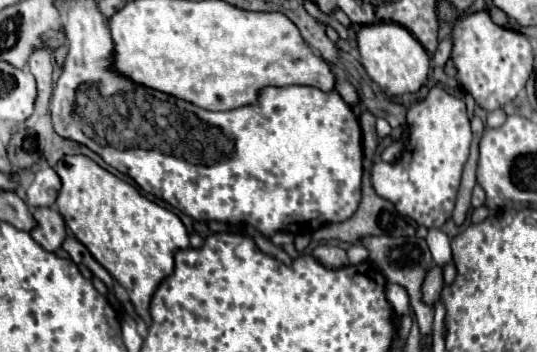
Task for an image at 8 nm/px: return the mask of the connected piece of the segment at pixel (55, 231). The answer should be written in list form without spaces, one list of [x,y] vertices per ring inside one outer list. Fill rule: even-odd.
[[[43,206],[43,208],[35,208],[33,216],[37,220],[37,228],[31,230],[33,240],[43,250],[49,250],[49,252],[55,252],[57,248],[61,248],[61,244],[63,244],[63,240],[67,236],[65,222],[63,222],[61,214],[55,208]]]

